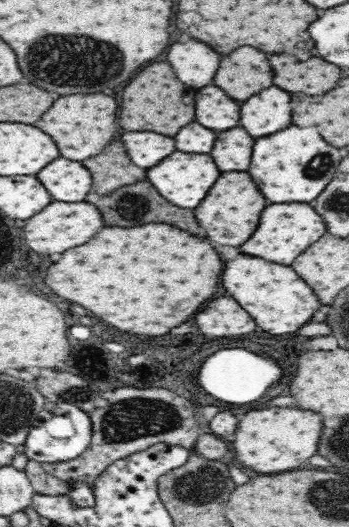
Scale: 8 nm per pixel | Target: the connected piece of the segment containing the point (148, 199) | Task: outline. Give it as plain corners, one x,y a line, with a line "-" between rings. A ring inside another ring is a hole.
136,182
136,184
128,184
108,196
98,196
98,194
88,194
86,202
92,202
100,208
106,226
142,226
148,222
166,222
166,224
174,224
176,228
182,228
190,234
196,234
200,238
204,238
204,228
200,228
200,224
194,218
192,210
184,210
184,208
176,208
174,204
170,204
168,200
164,200
156,188
152,188
152,184
148,182

